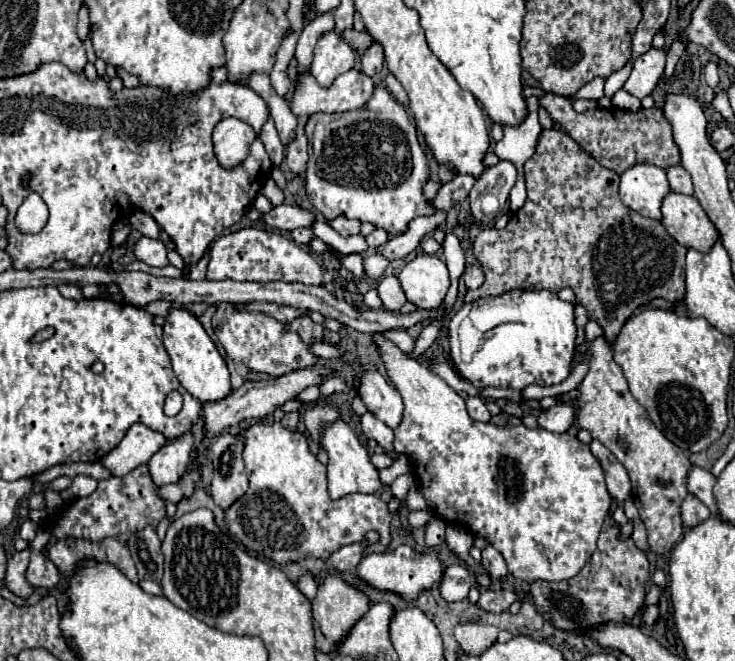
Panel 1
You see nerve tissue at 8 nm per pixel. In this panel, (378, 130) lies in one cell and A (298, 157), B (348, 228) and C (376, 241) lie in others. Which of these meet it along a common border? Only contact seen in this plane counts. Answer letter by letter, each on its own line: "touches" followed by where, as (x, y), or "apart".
A: touches (308, 146)
B: touches (345, 217)
C: touches (383, 229)

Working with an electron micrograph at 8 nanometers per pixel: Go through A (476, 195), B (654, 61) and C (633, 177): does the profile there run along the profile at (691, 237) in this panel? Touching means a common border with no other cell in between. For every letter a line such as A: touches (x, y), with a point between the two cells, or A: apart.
A: apart
B: apart
C: touches (661, 204)

